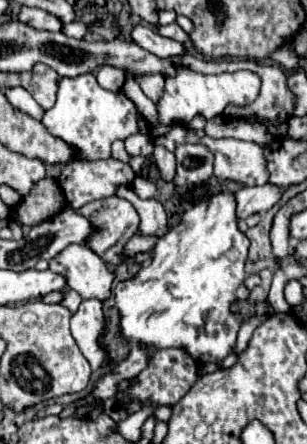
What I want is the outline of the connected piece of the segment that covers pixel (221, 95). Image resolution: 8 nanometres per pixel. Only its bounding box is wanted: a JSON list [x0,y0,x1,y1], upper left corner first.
[158,67,260,125]

